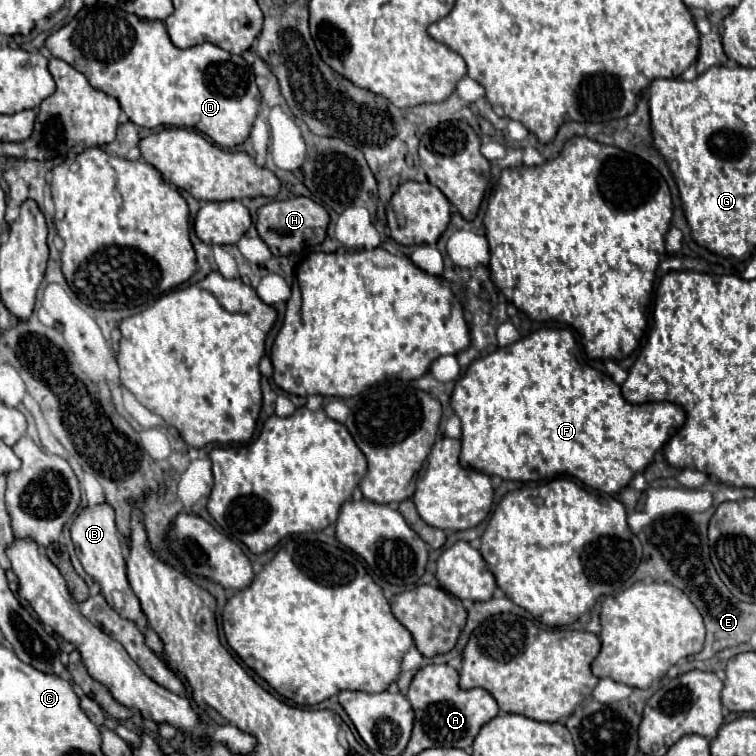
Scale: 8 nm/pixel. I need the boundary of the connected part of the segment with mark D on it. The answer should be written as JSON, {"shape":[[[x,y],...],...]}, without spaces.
{"shape":[[[96,4],[90,8],[82,8],[66,26],[48,36],[46,48],[52,56],[66,60],[78,72],[82,74],[86,72],[88,82],[96,90],[114,96],[120,102],[126,116],[142,128],[156,128],[156,126],[194,128],[210,136],[218,146],[234,148],[248,138],[250,128],[258,114],[260,92],[256,82],[254,88],[250,88],[252,72],[242,56],[230,54],[210,42],[180,50],[172,44],[162,20],[144,20],[124,12],[122,8]]]}

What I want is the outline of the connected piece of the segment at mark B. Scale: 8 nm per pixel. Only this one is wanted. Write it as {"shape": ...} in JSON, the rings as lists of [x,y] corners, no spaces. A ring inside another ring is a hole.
{"shape":[[[100,504],[96,508],[84,508],[78,518],[74,520],[72,528],[72,540],[76,546],[76,554],[80,564],[84,566],[86,574],[92,576],[100,588],[102,588],[102,596],[106,598],[106,602],[126,620],[136,622],[142,630],[148,626],[148,620],[140,608],[138,598],[134,596],[134,592],[130,590],[128,578],[126,578],[126,560],[120,548],[120,540],[116,536],[116,524],[114,524],[114,510],[110,504]],[[116,598],[122,598],[124,604],[118,604]]]}

